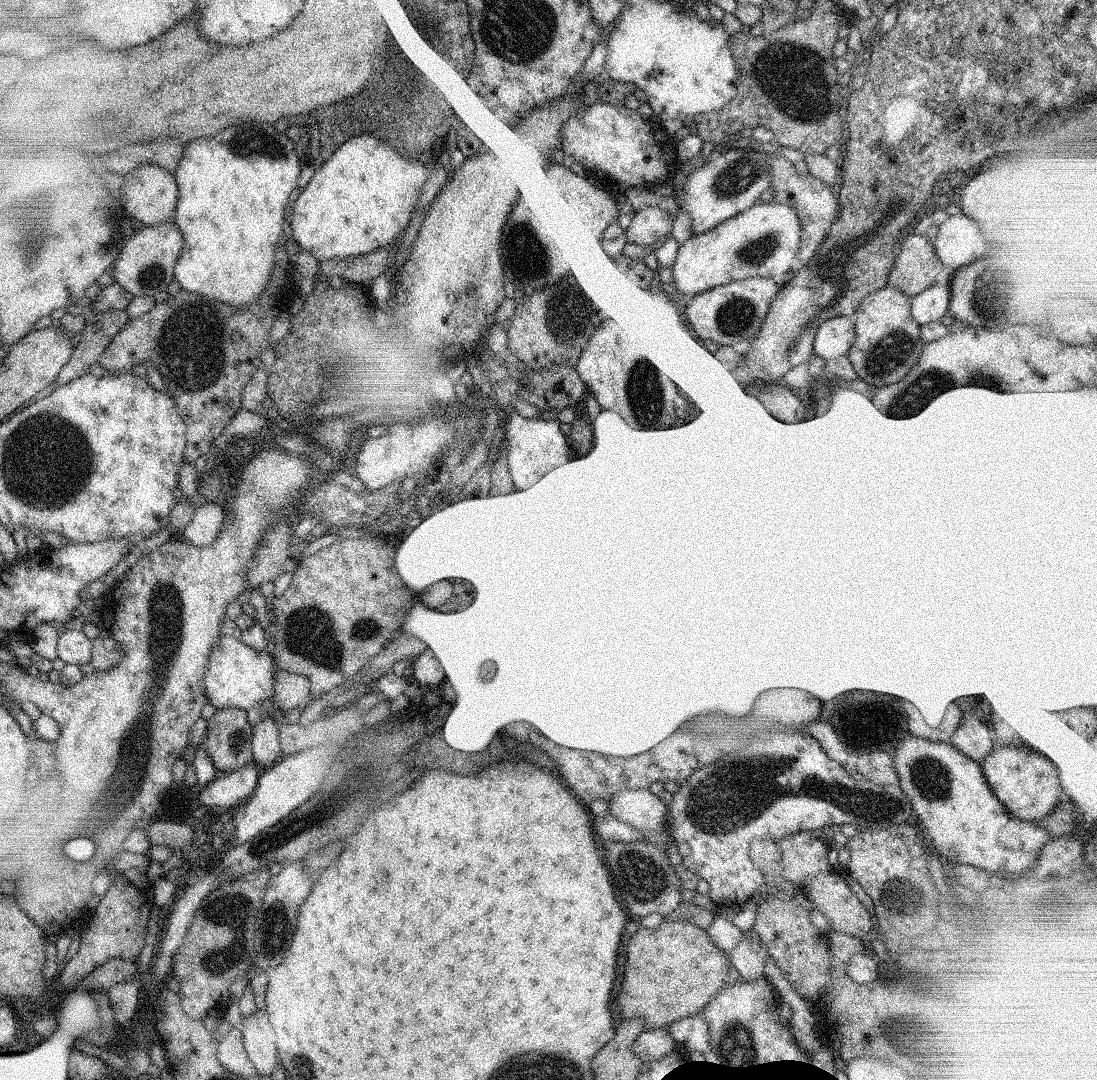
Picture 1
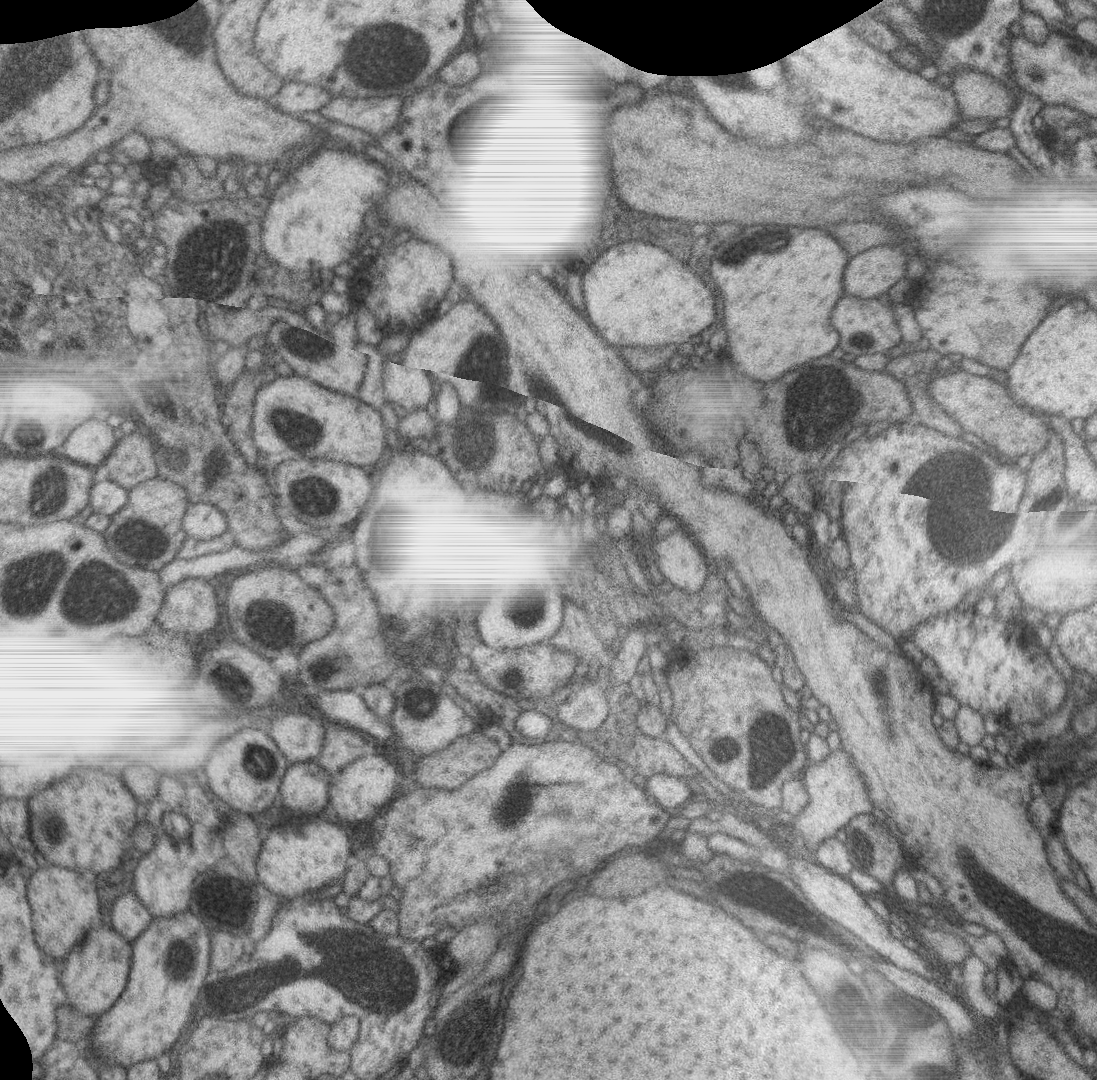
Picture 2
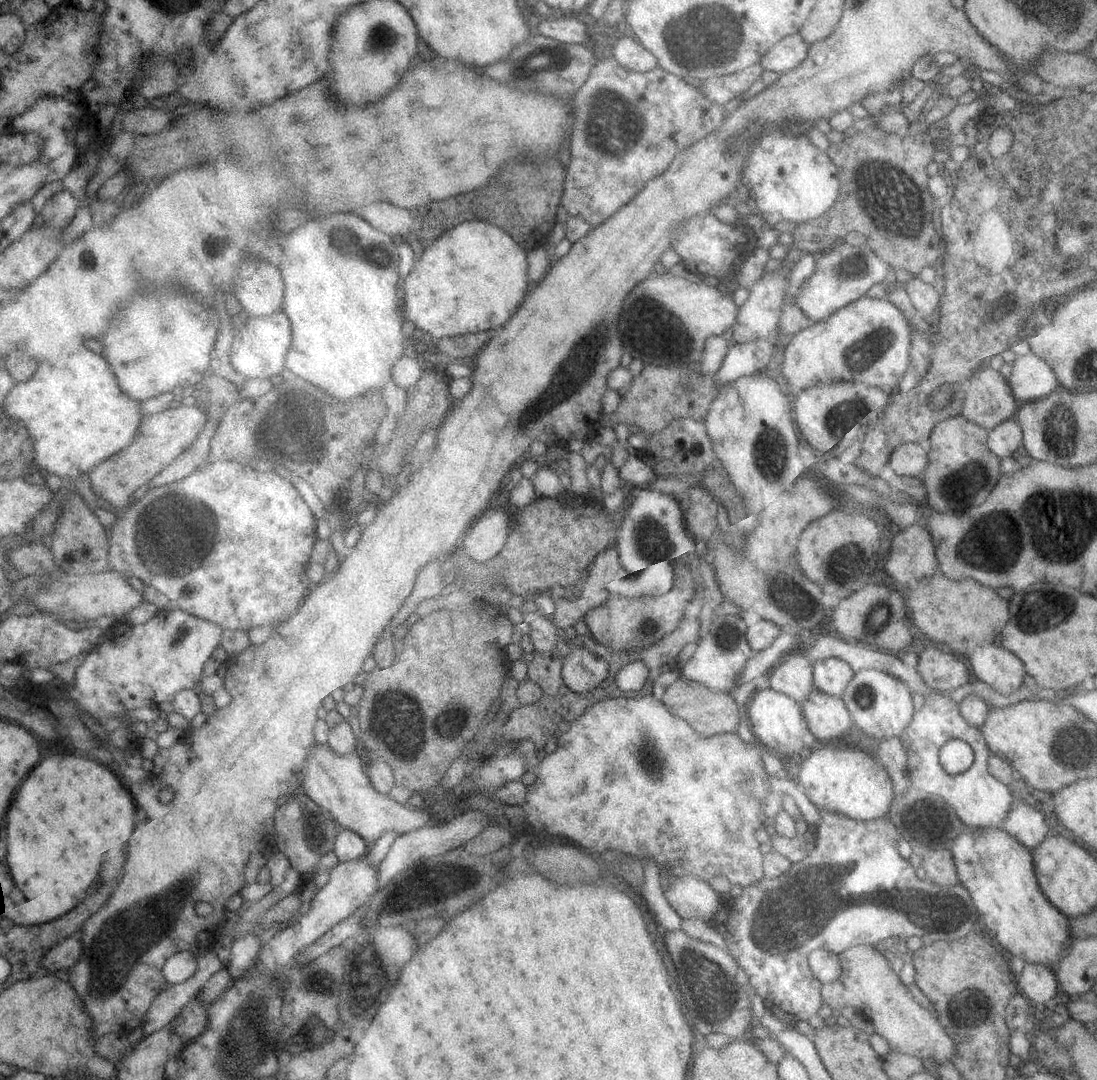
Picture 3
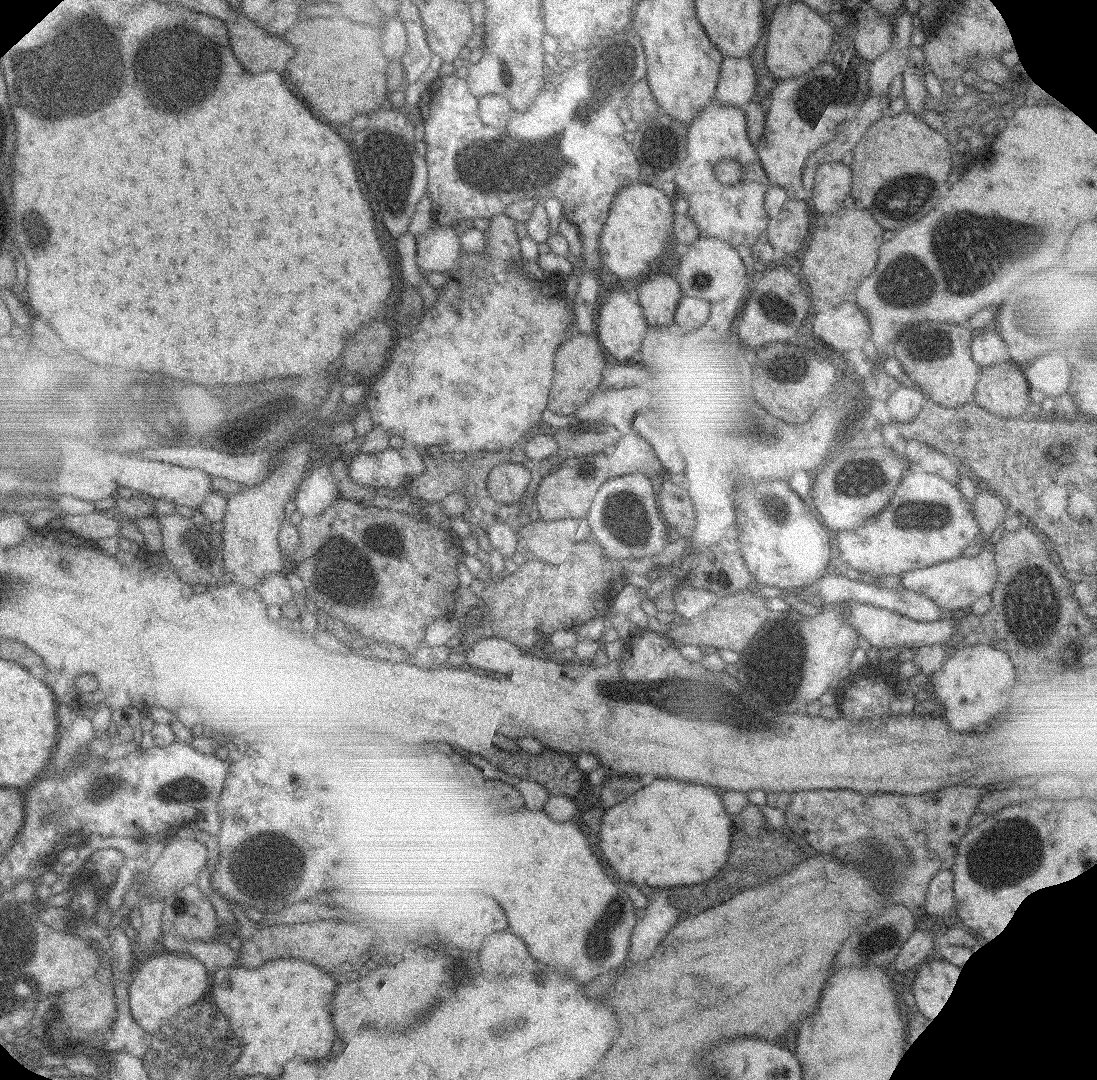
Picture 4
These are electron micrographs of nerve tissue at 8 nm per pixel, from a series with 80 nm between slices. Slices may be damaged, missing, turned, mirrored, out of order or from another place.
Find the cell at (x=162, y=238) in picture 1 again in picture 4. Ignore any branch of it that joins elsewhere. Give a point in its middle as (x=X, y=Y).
(x=466, y=917)

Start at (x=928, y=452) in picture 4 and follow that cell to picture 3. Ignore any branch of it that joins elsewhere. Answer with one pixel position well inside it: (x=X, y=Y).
(x=918, y=344)

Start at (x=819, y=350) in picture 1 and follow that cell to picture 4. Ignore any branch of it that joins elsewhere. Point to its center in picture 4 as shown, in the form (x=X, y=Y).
(x=904, y=404)

